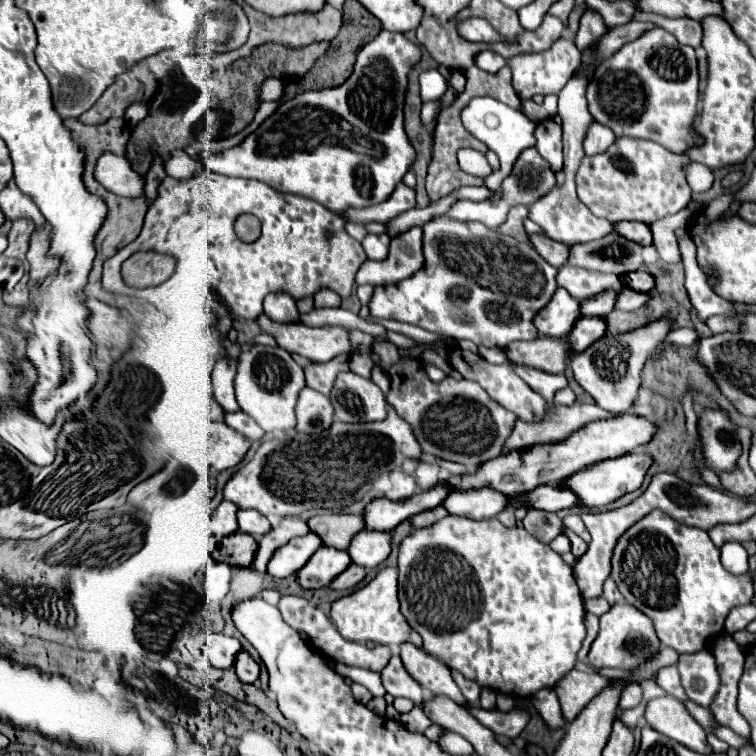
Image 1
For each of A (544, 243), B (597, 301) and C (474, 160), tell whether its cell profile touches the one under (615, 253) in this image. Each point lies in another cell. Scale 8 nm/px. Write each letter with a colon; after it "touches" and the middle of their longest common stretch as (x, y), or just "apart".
A: touches (568, 255)
B: apart
C: apart

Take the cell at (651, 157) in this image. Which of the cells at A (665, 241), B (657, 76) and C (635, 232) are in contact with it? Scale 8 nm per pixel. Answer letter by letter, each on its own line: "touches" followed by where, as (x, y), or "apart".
A: touches (668, 215)
B: touches (651, 141)
C: touches (631, 220)

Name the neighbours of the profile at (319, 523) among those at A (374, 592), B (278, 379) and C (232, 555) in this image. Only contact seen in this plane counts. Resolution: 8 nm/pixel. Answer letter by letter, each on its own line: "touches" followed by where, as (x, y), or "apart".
A: apart
B: apart
C: apart

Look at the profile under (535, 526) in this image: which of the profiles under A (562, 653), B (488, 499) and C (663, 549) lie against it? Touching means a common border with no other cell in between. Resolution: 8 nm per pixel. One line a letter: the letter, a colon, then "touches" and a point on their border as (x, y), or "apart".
A: touches (533, 535)
B: apart
C: apart

